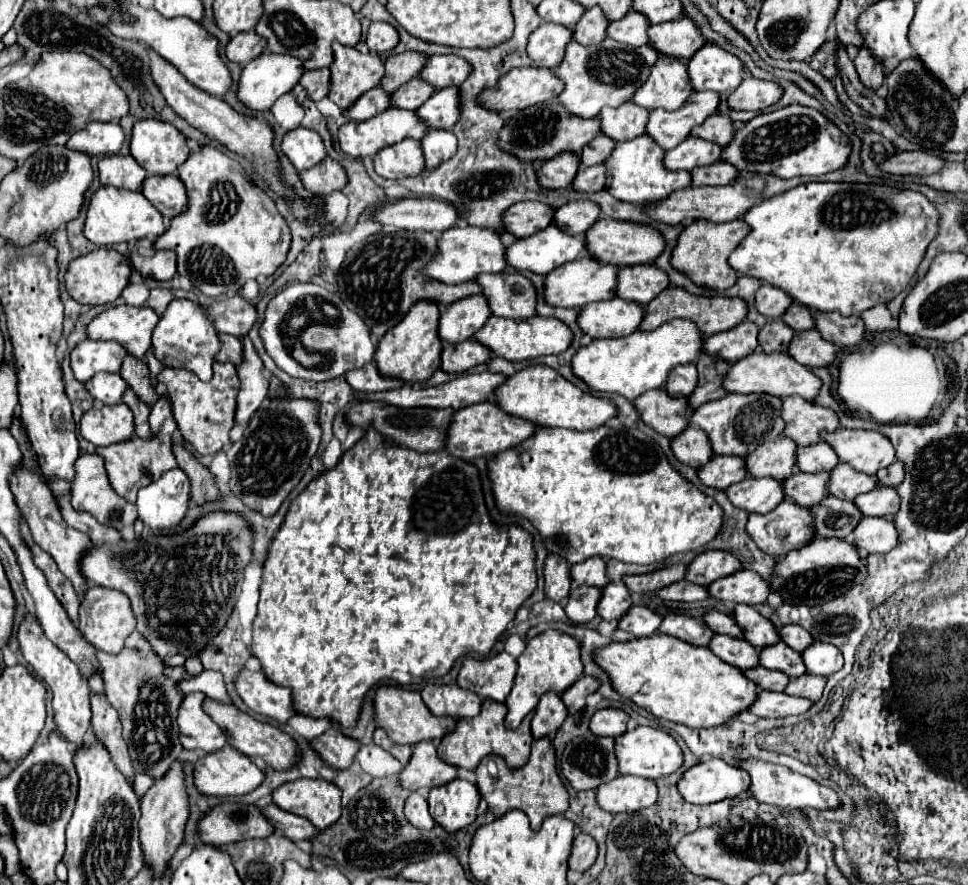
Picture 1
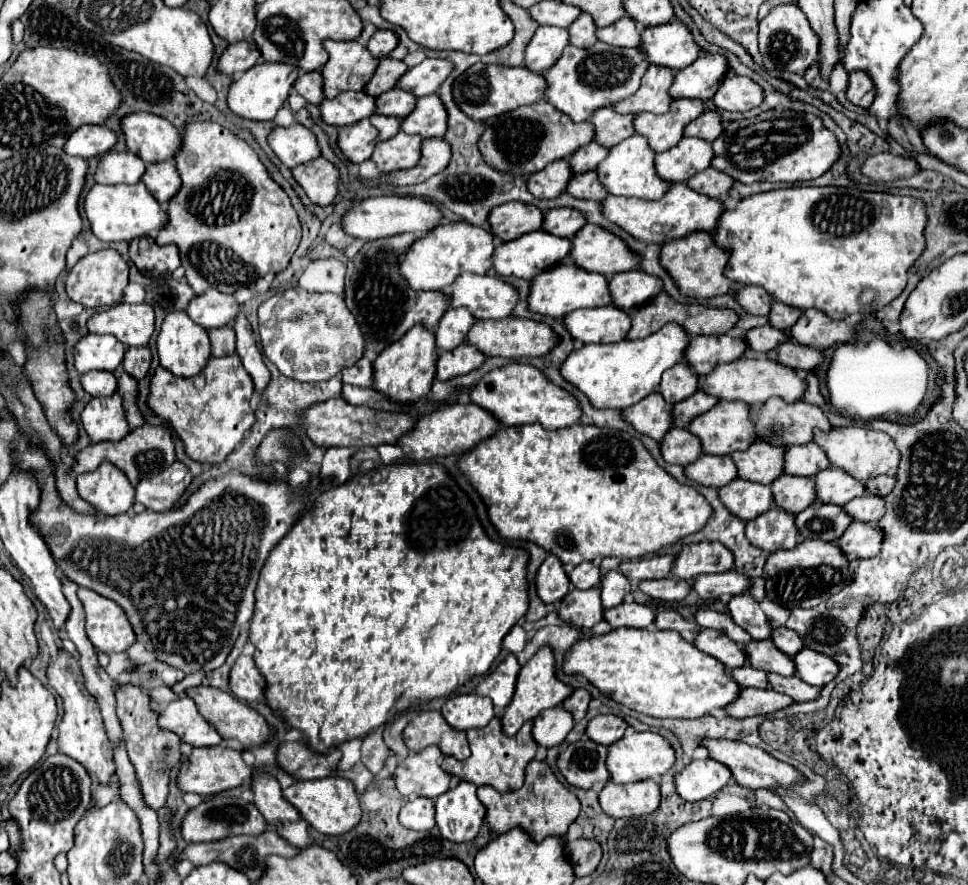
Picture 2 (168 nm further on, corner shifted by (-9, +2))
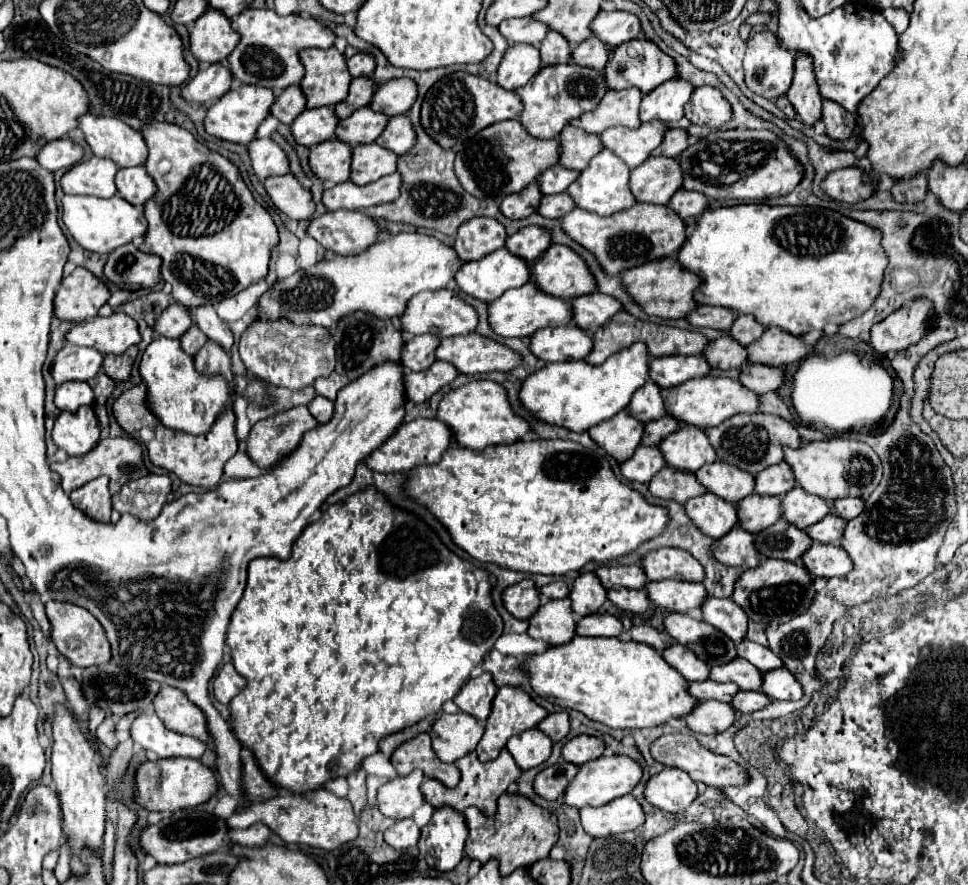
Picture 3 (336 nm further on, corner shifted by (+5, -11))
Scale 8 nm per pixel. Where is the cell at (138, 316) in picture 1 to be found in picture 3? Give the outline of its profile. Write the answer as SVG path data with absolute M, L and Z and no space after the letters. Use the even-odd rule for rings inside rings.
M114 312L108 318L96 316L90 322L80 322L66 332L66 342L74 346L96 348L102 354L122 354L132 344L140 342L138 324L124 312Z

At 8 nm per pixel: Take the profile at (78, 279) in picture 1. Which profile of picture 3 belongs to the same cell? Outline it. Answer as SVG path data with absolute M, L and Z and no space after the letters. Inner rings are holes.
M76 268L66 276L56 292L54 316L66 322L92 320L110 298L108 288L86 268Z

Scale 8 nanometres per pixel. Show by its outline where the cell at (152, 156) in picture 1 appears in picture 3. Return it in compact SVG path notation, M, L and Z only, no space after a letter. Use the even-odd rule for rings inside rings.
M84 114L78 128L84 132L84 140L92 148L94 156L110 158L118 168L142 166L146 162L146 142L138 130L132 130L118 118Z

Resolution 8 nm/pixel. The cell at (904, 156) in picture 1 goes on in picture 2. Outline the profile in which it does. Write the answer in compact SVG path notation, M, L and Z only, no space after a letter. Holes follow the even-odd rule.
M878 153L864 161L862 173L874 181L896 181L912 177L920 171L918 163L908 157L898 157L892 153Z

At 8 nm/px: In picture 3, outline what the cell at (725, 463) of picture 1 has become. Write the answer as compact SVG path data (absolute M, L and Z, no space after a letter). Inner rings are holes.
M662 468L650 482L648 490L652 496L664 498L664 500L676 500L684 504L688 498L700 496L706 492L702 484L698 484L696 476L692 472L678 472L674 468Z

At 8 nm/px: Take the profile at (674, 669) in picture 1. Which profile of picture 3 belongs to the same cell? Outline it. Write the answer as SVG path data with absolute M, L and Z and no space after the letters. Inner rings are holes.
M574 636L566 644L550 646L546 652L528 656L522 668L530 676L530 686L538 696L546 698L548 702L552 700L566 710L578 710L586 718L610 728L658 726L670 718L680 718L688 714L698 704L698 700L694 700L686 690L688 682L674 668L670 668L654 648L650 648L648 644L638 644L634 640L622 642L618 638Z

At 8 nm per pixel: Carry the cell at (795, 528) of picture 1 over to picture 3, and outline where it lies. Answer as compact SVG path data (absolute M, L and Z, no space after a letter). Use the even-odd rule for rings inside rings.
M734 526L726 536L712 542L712 556L726 566L734 566L742 570L758 566L754 536L738 526Z

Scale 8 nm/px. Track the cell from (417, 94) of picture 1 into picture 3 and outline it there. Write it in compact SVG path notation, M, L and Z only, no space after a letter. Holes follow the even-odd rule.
M366 106L366 108L358 108L346 120L340 120L334 136L350 146L370 144L382 134L382 128L386 128L386 124L388 124L388 116L378 114Z

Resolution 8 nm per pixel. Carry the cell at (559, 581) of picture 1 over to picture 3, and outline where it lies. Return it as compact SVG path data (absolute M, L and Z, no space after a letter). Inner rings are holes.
M522 580L502 592L504 608L518 620L528 620L540 608L540 594L532 580Z

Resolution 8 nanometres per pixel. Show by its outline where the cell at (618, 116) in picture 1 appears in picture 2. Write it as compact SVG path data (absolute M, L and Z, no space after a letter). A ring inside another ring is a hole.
M602 107L592 115L594 123L594 139L604 147L614 147L616 143L628 139L636 131L632 131L632 119L636 115L620 115L612 111L612 107Z

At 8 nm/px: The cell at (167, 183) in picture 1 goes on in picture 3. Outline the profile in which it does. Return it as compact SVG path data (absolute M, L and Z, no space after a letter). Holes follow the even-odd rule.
M144 166L120 168L116 172L116 188L124 200L128 200L130 204L134 204L138 208L142 208L146 204L146 200L150 200L156 192L156 184L148 176Z

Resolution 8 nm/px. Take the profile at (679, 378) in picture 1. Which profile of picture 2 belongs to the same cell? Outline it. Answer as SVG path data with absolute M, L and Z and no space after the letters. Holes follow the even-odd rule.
M676 363L676 367L664 371L662 383L660 383L660 393L664 395L666 401L678 403L696 393L696 387L700 385L700 377L688 367L688 363Z

